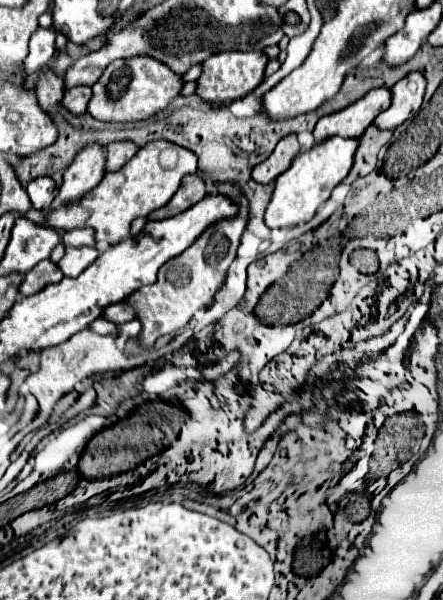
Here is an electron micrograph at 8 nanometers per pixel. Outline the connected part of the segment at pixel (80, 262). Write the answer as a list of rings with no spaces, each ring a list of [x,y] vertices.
[[[67,247],[65,257],[57,265],[67,277],[77,277],[97,259],[97,255],[99,251],[95,247]]]

